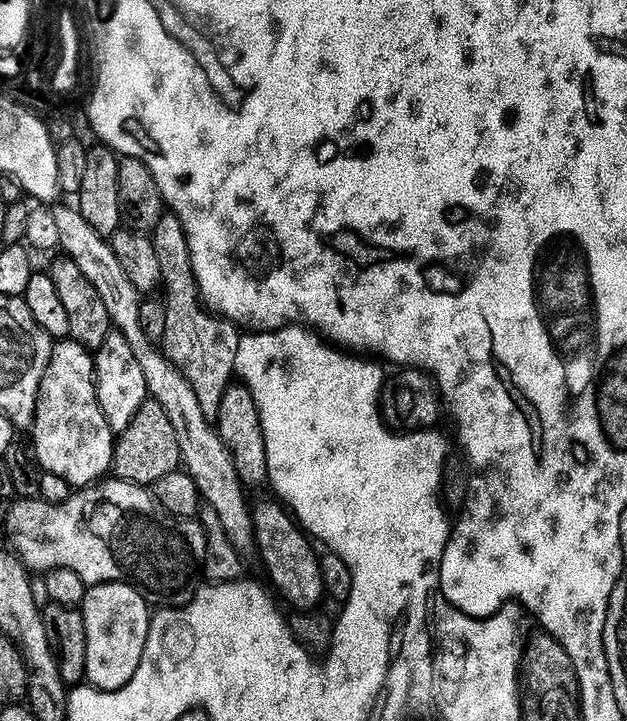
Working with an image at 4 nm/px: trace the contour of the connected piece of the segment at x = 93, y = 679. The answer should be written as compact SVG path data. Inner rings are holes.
M93 584L85 592L88 593L84 596L82 611L86 626L86 680L96 687L97 693L117 692L128 685L130 678L134 678L142 662L153 613L148 612L148 604L140 593L143 591L134 584Z

